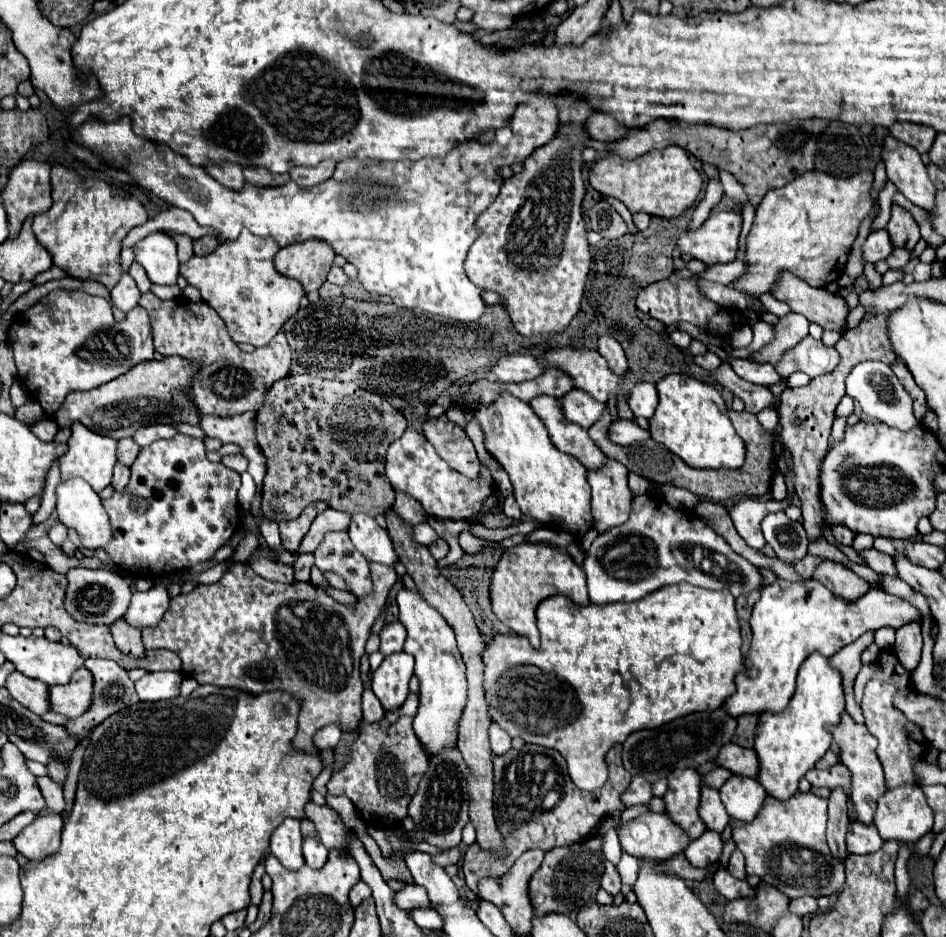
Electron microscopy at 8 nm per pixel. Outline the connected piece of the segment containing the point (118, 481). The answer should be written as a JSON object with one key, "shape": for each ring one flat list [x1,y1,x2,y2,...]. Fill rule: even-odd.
{"shape":[[116,465,114,467,114,479,112,479,112,485,116,491,122,491,130,481,130,467,128,465]]}

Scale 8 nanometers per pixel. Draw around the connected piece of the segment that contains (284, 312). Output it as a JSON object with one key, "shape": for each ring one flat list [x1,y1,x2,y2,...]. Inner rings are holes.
{"shape":[[248,231,236,241,220,241,218,249,208,257,192,257,180,265,180,275,202,293,208,303,226,323,230,337,236,343,252,343,254,347,268,345,280,327,298,311,300,299,306,295,300,281,284,277,274,267,278,245,272,239,260,239]]}

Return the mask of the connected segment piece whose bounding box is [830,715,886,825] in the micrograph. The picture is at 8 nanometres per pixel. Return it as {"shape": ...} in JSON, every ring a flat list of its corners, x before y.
{"shape":[[844,715,842,721,830,729,836,747,840,749,840,761,848,767,848,771,852,773,852,789,850,789,850,797,854,803,854,811,856,811,856,821,864,823,864,825,872,825,874,823,874,813,876,813,876,801,886,793,886,785,884,785,884,771,882,765,878,761,876,755,876,745,878,741,868,733,866,725,858,725,852,721,850,715]]}

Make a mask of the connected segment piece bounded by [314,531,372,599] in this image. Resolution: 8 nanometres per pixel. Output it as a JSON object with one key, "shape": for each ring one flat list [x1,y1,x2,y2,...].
{"shape":[[346,531,326,533,318,549,314,551,316,567,320,571,334,571,346,581,348,593,354,597,364,597,372,593,372,577,368,561,352,545]]}

